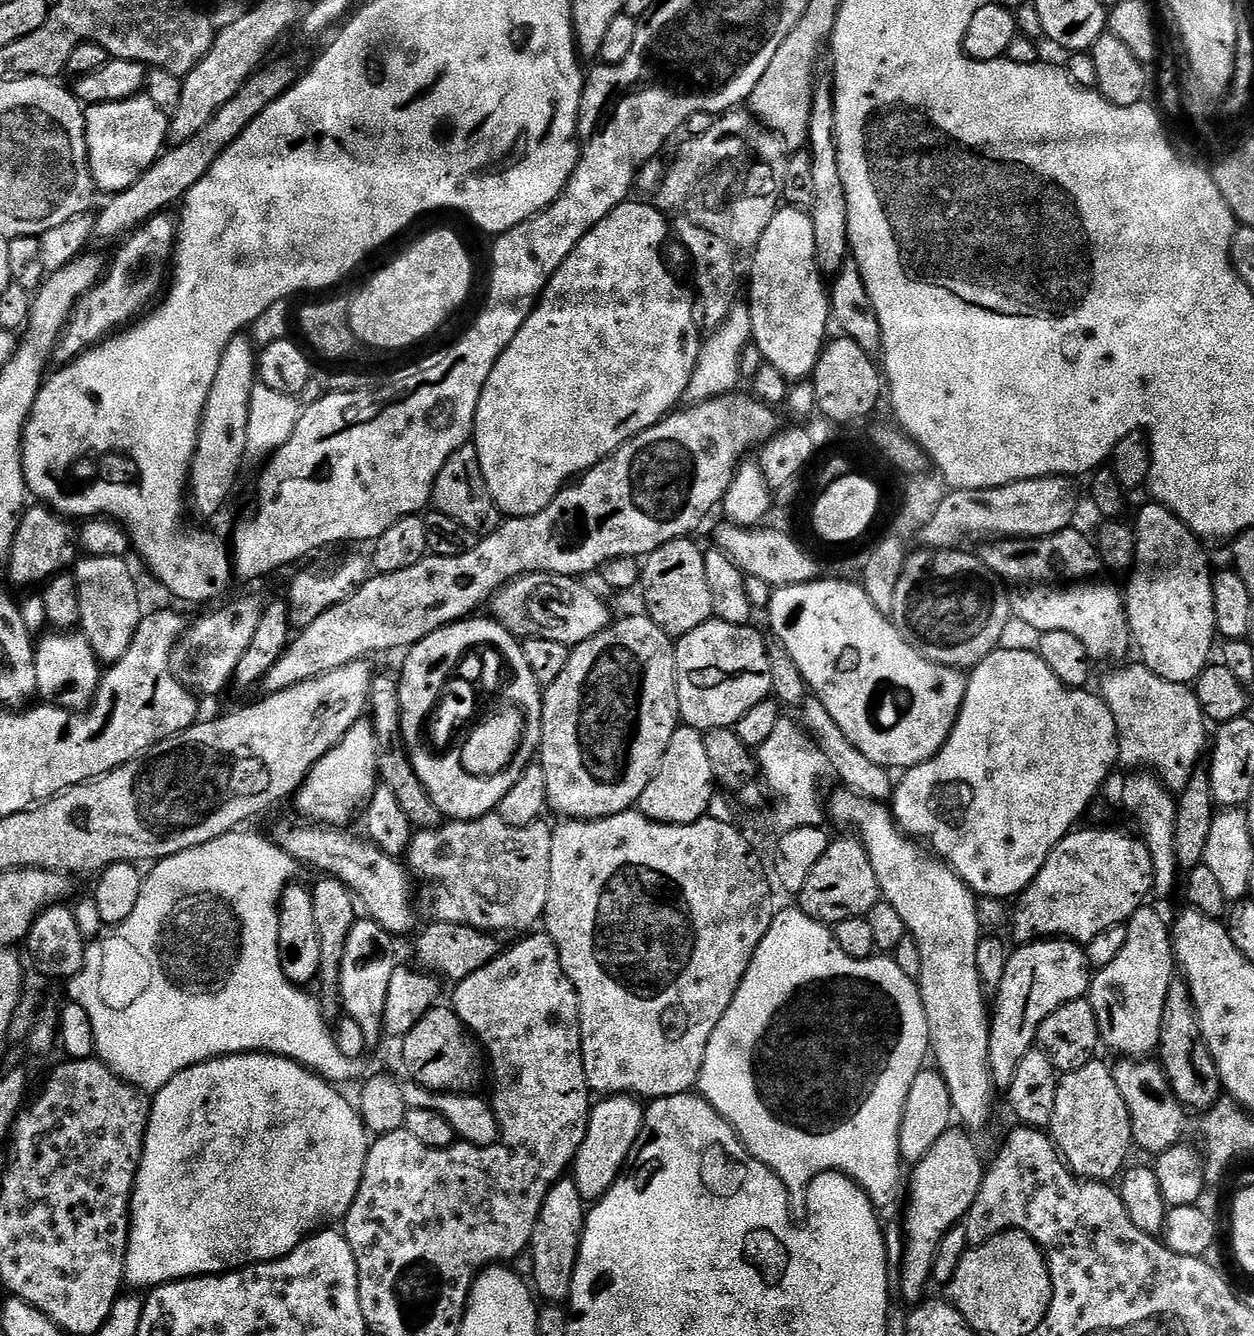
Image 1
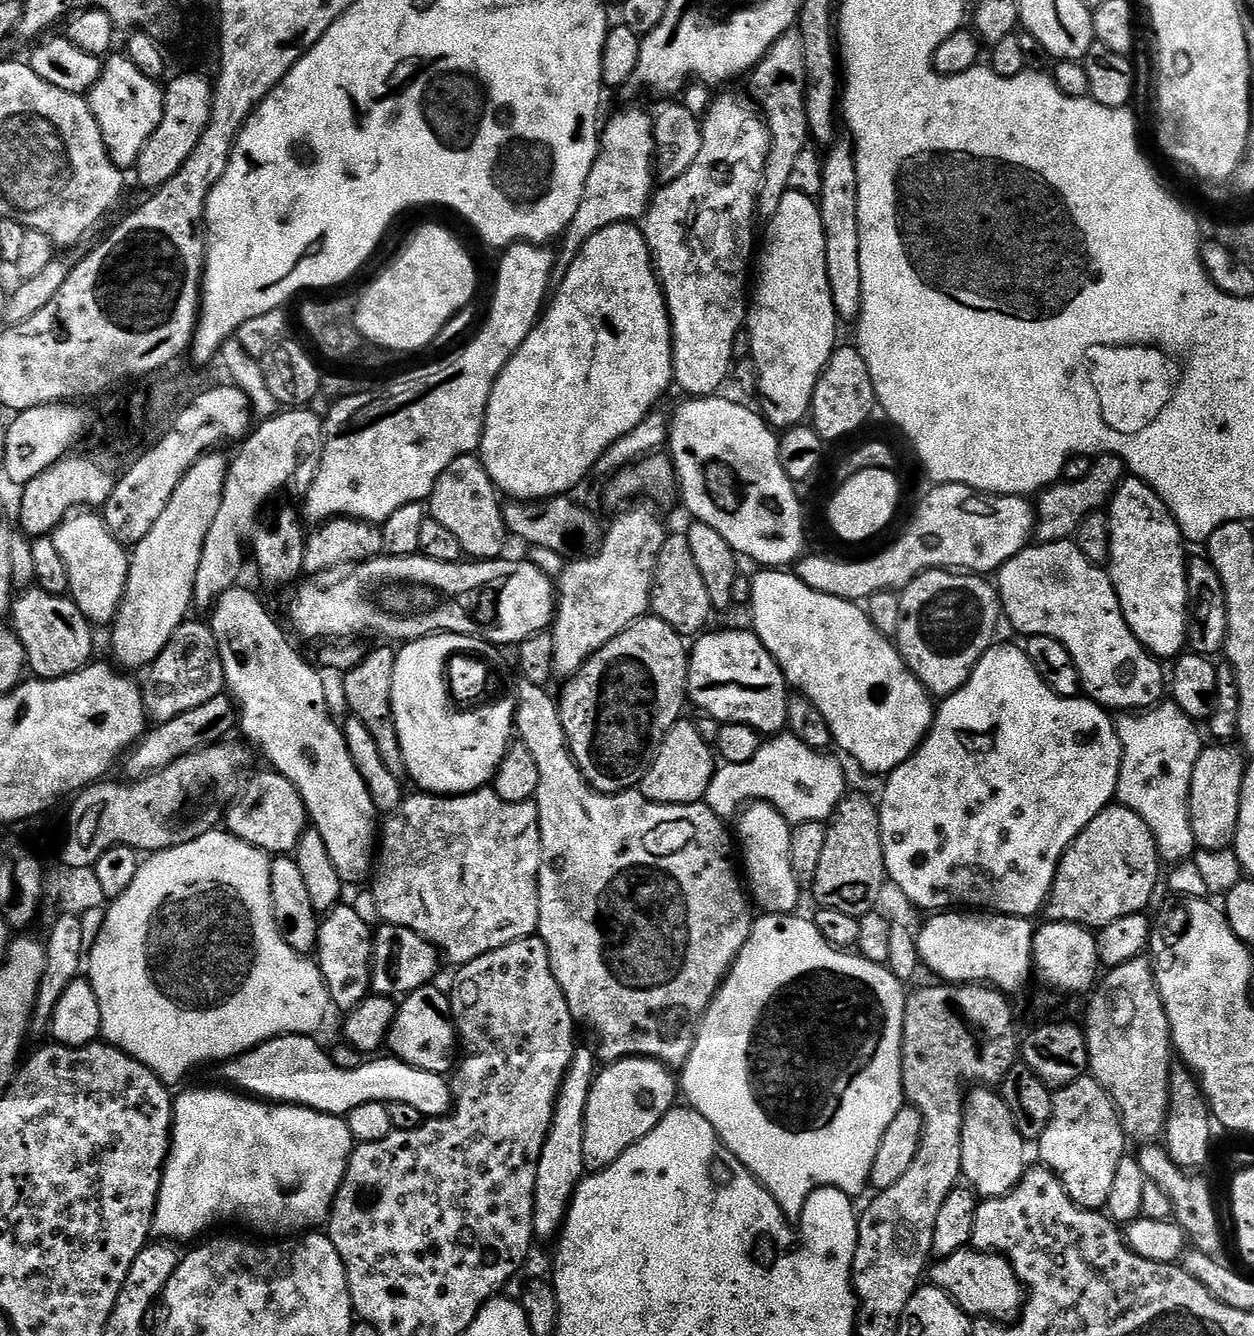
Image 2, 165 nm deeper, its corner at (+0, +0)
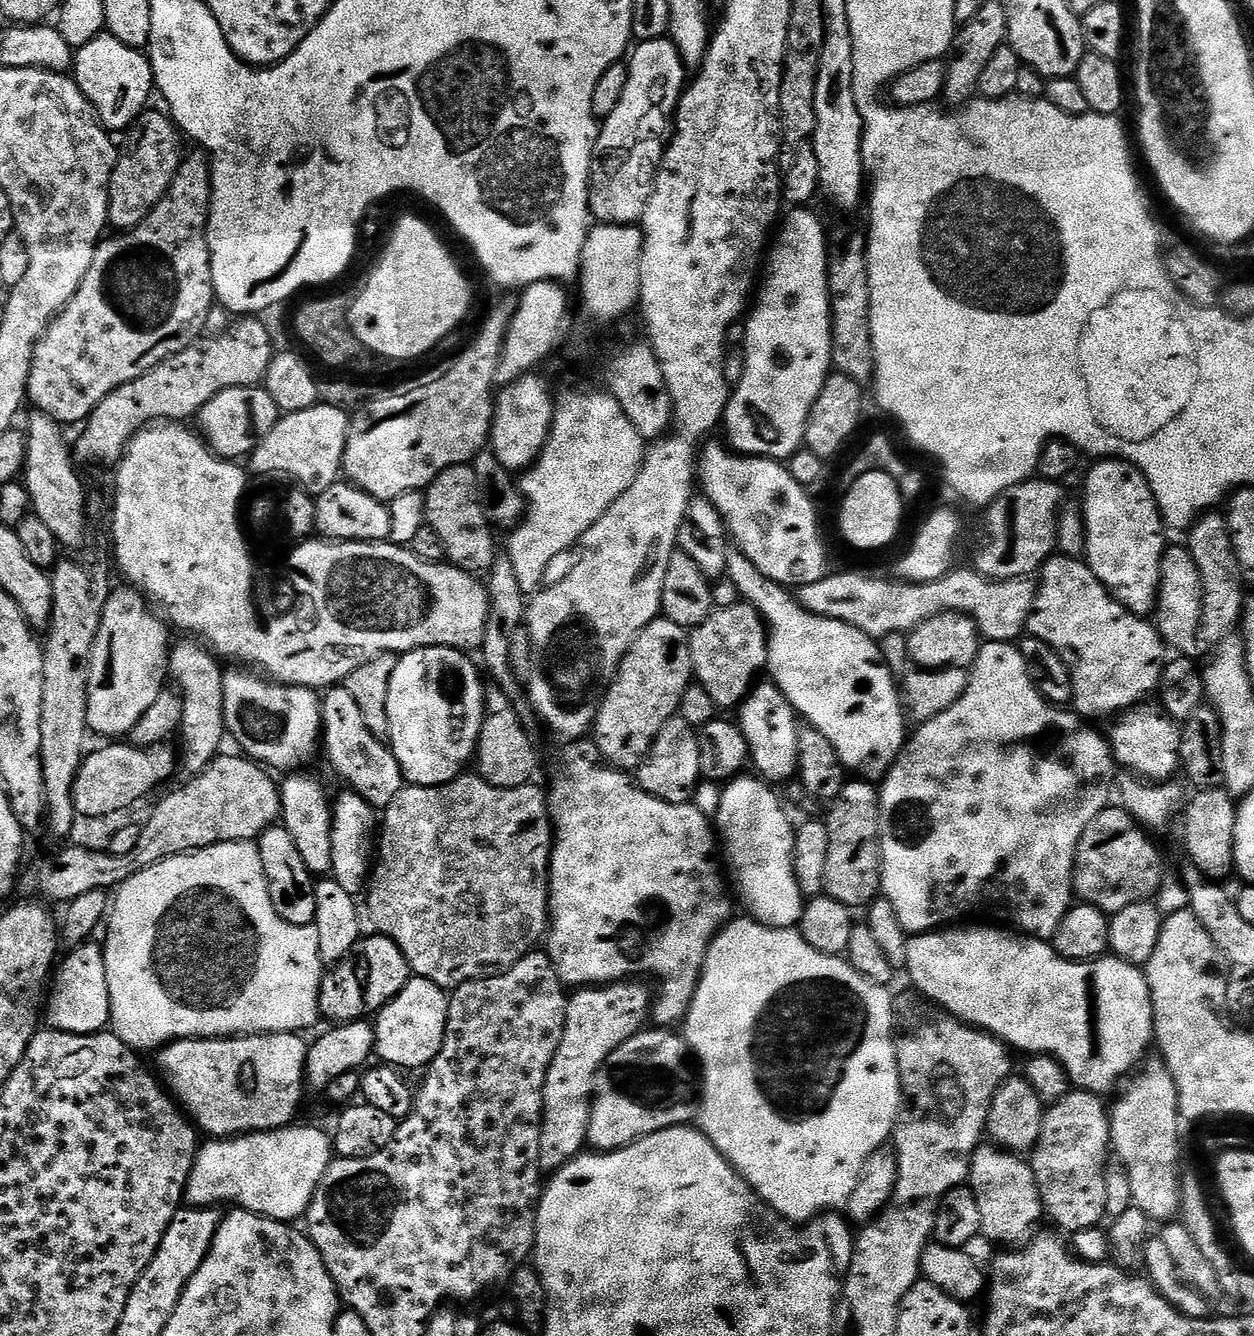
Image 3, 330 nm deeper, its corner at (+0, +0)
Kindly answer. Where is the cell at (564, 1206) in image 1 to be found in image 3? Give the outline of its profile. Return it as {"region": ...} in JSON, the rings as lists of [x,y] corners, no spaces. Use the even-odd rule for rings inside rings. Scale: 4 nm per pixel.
{"region":[[[617,982],[603,986],[584,986],[568,996],[562,1040],[558,1042],[544,1083],[544,1113],[540,1116],[540,1166],[545,1173],[558,1171],[563,1164],[569,1164],[573,1158],[585,1151],[588,1144],[592,1098],[598,1083],[598,1073],[604,1067],[604,1059],[618,1045],[641,1031],[645,1027],[644,1019],[649,1019],[654,996],[644,984],[647,983]]]}

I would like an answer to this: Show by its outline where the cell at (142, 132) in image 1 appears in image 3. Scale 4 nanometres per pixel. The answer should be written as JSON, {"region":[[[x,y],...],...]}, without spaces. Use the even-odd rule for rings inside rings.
{"region":[[[107,34],[75,49],[74,79],[82,94],[94,106],[100,123],[112,134],[131,124],[133,127],[149,107],[148,99],[154,96],[152,67],[147,55],[141,49],[126,46],[126,42],[118,42],[118,38]]]}

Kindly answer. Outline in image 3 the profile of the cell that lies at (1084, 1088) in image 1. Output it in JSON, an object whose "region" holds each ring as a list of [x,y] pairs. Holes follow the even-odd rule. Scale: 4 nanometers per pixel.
{"region":[[[1070,1090],[1066,1098],[1062,1098],[1045,1111],[1040,1137],[1030,1153],[1030,1163],[1034,1170],[1034,1178],[1038,1182],[1040,1200],[1044,1203],[1047,1219],[1052,1219],[1057,1224],[1053,1224],[1057,1229],[1068,1234],[1095,1228],[1101,1223],[1100,1219],[1108,1216],[1104,1172],[1109,1166],[1107,1156],[1110,1156],[1112,1125],[1109,1105],[1107,1103],[1104,1105],[1100,1100],[1103,1099],[1095,1092]]]}

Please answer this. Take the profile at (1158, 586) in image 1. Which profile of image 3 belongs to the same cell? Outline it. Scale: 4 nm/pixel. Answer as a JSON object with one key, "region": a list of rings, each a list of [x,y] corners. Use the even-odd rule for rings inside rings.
{"region":[[[1100,458],[1093,464],[1096,465],[1089,470],[1088,477],[1084,480],[1084,500],[1082,499],[1084,530],[1086,532],[1083,559],[1086,561],[1088,569],[1098,578],[1098,582],[1102,582],[1104,589],[1107,590],[1127,612],[1133,612],[1135,616],[1141,618],[1147,617],[1149,613],[1155,609],[1158,599],[1158,591],[1160,589],[1160,563],[1162,562],[1162,554],[1166,547],[1164,536],[1160,533],[1160,528],[1162,529],[1160,507],[1156,504],[1156,499],[1150,490],[1150,486],[1146,482],[1146,478],[1133,464],[1127,464],[1125,460],[1117,460],[1115,458]]]}

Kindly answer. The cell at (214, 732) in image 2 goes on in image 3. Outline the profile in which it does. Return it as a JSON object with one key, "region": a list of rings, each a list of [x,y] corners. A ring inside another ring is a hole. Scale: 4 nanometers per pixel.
{"region":[[[108,742],[105,748],[100,748],[97,752],[89,751],[85,755],[84,760],[80,763],[80,769],[76,775],[76,781],[72,786],[72,804],[76,807],[77,817],[84,818],[84,816],[89,816],[90,819],[96,820],[99,816],[112,816],[115,812],[120,812],[123,808],[128,808],[131,804],[136,804],[139,802],[143,796],[148,796],[152,791],[155,790],[159,784],[164,783],[174,772],[175,768],[178,768],[178,752],[175,747],[171,748],[171,743],[165,742],[163,744],[154,744],[149,748],[135,748],[130,742]]]}

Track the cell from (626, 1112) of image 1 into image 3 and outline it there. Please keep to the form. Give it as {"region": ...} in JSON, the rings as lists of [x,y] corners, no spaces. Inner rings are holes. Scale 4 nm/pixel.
{"region":[[[653,1027],[653,1032],[641,1030],[622,1042],[604,1059],[602,1075],[599,1077],[592,1098],[592,1113],[588,1127],[588,1144],[602,1152],[614,1152],[664,1128],[688,1126],[697,1119],[702,1099],[698,1091],[698,1076],[688,1069],[690,1049],[688,1041],[679,1031]]]}

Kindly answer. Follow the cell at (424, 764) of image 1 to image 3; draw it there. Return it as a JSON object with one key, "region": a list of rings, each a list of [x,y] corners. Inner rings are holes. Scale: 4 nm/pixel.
{"region":[[[418,648],[415,652],[405,652],[403,655],[397,659],[396,669],[394,674],[390,678],[390,690],[386,694],[386,718],[388,719],[388,735],[386,737],[387,743],[392,749],[394,758],[398,762],[398,766],[402,770],[405,781],[409,785],[418,788],[429,788],[430,786],[438,786],[439,784],[449,784],[451,780],[455,780],[457,776],[461,775],[465,771],[464,763],[471,761],[473,759],[474,753],[476,751],[476,743],[480,740],[480,727],[484,721],[484,697],[486,695],[485,685],[480,685],[479,671],[472,672],[468,676],[468,681],[452,696],[444,696],[442,692],[445,689],[445,685],[440,682],[444,674],[448,670],[448,660],[452,660],[458,656],[457,649],[455,648]]]}

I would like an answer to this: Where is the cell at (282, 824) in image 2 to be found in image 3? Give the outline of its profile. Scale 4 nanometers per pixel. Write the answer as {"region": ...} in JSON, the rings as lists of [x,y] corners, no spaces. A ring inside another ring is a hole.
{"region":[[[218,754],[201,772],[195,773],[181,788],[168,792],[152,808],[148,821],[140,824],[138,843],[130,854],[112,856],[107,851],[95,852],[92,848],[64,848],[37,864],[32,864],[23,872],[18,880],[18,888],[25,892],[25,897],[39,898],[41,901],[57,900],[60,906],[67,905],[68,901],[78,898],[78,894],[115,890],[127,882],[134,874],[154,866],[159,860],[167,856],[180,856],[183,852],[196,852],[200,848],[209,848],[215,844],[229,844],[230,842],[252,842],[259,838],[267,828],[273,827],[281,819],[280,789],[277,781],[267,776],[261,765],[255,760],[249,760],[243,755],[224,756]]]}

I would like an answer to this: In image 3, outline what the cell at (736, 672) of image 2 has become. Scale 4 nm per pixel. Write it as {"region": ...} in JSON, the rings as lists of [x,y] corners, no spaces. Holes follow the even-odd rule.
{"region":[[[771,682],[757,683],[752,691],[740,701],[738,723],[748,743],[748,755],[751,763],[756,763],[755,771],[769,785],[777,786],[798,772],[798,723],[791,702],[782,694],[782,690]]]}

